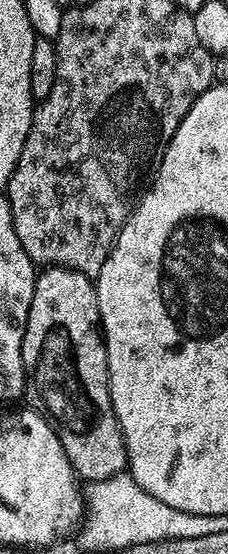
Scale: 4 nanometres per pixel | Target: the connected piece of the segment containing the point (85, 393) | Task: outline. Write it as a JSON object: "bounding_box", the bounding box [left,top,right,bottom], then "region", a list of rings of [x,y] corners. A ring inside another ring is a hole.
{"bounding_box":[23,265,127,482],"region":[[[58,265],[42,268],[38,272],[23,335],[23,397],[29,400],[26,401],[28,408],[34,409],[55,431],[67,459],[73,465],[74,474],[78,478],[85,477],[86,482],[114,477],[127,465],[125,440],[111,407],[107,351],[100,323],[97,286],[87,275]]]}

